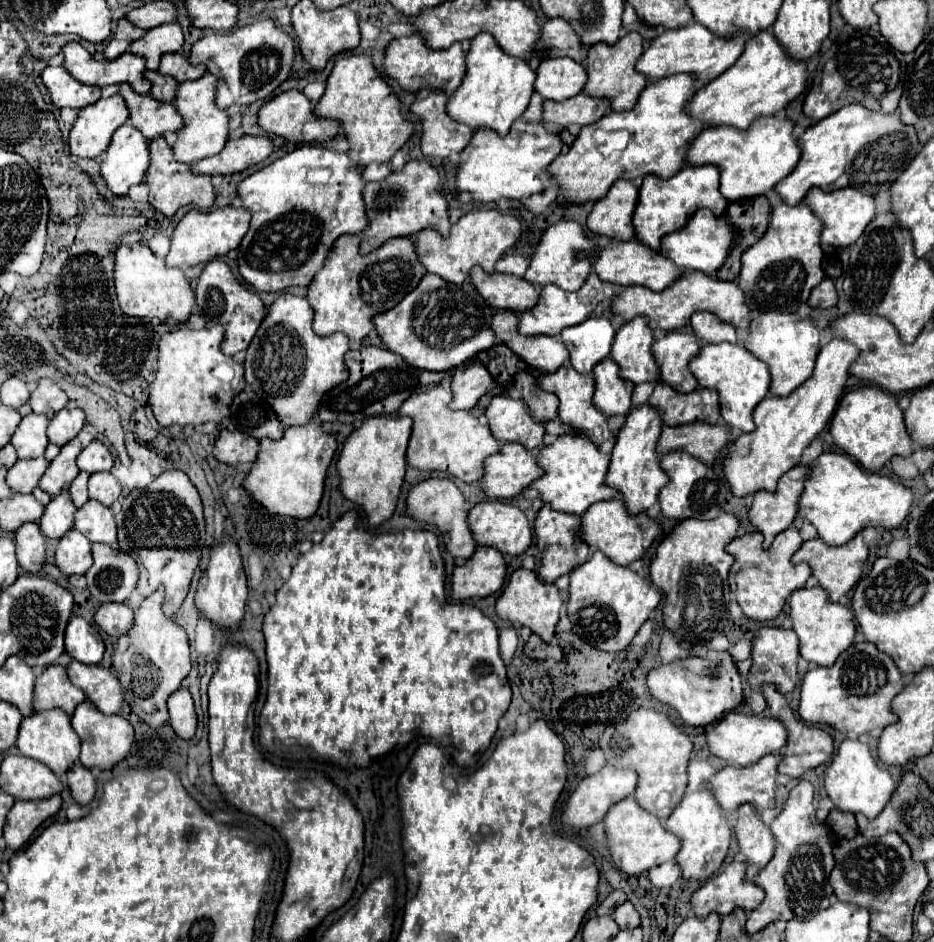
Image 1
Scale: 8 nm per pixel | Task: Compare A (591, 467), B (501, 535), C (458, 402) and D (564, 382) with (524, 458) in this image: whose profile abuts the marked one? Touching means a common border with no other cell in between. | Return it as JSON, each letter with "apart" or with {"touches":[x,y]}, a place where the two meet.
{"A":{"touches":[538,476]},"B":{"touches":[499,499]},"C":"apart","D":"apart"}

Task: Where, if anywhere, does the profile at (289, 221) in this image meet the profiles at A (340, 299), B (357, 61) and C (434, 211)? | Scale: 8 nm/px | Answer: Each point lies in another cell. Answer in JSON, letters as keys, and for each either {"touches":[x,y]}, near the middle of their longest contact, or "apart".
{"A":{"touches":[329,251]},"B":{"touches":[353,161]},"C":{"touches":[364,209]}}

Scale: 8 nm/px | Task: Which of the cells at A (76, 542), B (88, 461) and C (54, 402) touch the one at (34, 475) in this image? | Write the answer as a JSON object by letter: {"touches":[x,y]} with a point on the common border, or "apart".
{"A":"apart","B":"apart","C":"apart"}

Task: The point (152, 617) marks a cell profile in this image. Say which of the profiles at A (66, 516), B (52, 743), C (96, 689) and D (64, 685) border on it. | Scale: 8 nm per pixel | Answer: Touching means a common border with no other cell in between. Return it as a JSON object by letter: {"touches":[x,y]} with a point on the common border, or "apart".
{"A":"apart","B":"apart","C":{"touches":[120,685]},"D":"apart"}

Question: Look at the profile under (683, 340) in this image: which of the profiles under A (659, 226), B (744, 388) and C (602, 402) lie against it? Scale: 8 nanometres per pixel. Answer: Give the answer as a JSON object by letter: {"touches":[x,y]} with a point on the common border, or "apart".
{"A":"apart","B":{"touches":[689,367]},"C":"apart"}

